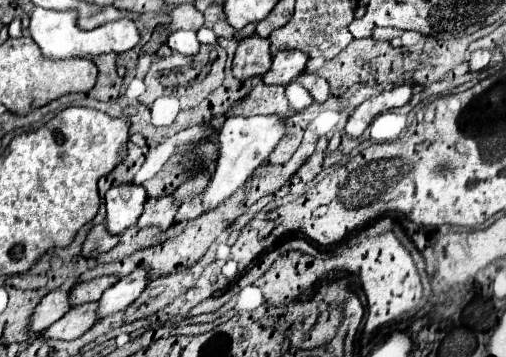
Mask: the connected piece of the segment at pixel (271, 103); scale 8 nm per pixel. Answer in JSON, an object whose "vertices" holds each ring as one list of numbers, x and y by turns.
{"vertices":[[258,85,234,105,236,115,258,115,260,111,270,111,272,115,286,113,288,111,288,99,284,95,284,87,272,87,272,85]]}

